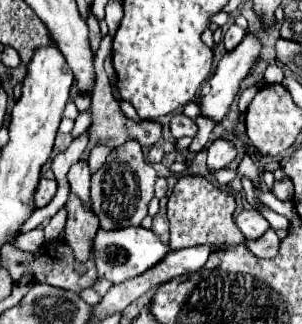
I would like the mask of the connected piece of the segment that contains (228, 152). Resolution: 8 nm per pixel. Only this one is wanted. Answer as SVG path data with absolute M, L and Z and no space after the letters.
M219 137L215 139L211 145L209 145L209 159L207 159L207 167L211 171L217 171L217 169L223 169L227 167L237 155L237 149L235 149L235 143L231 139L225 139L225 137Z

